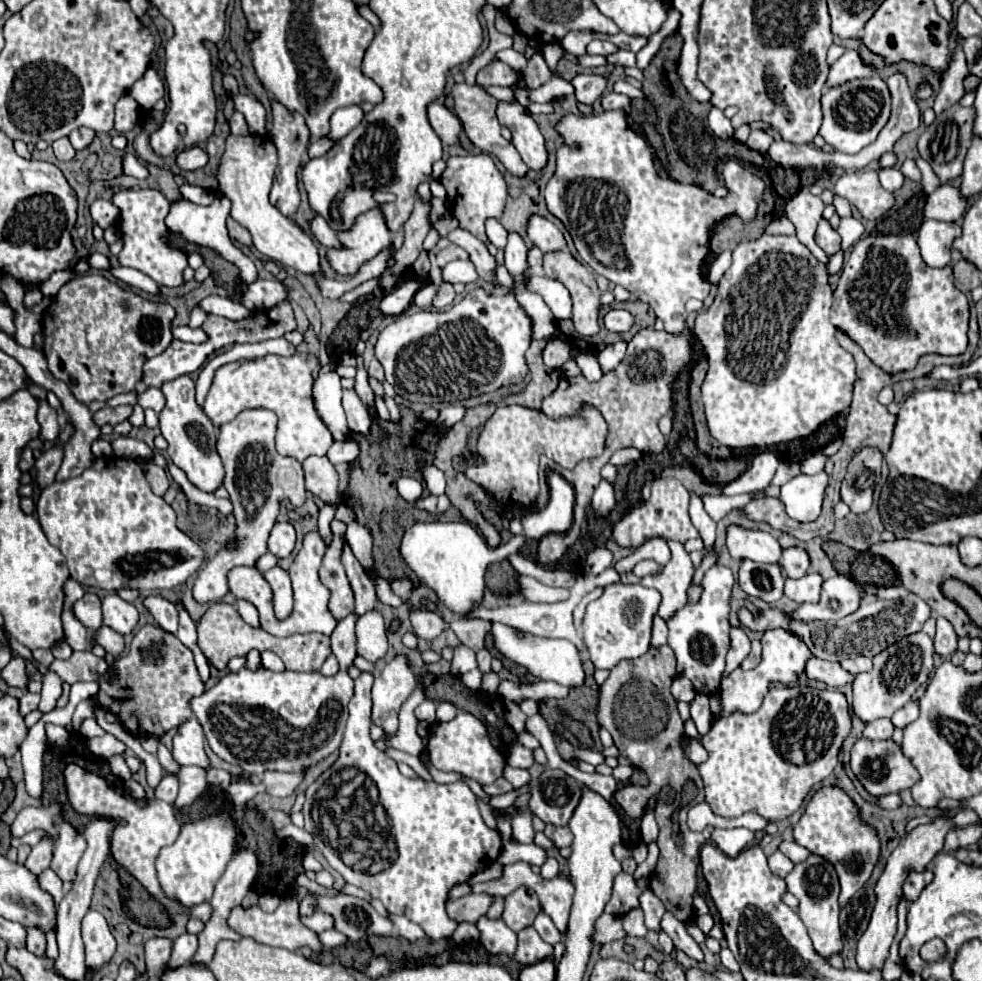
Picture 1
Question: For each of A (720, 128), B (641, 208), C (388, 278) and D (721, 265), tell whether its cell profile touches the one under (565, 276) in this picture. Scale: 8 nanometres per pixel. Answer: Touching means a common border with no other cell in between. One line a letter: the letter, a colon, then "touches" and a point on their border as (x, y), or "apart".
A: apart
B: touches (589, 268)
C: apart
D: apart

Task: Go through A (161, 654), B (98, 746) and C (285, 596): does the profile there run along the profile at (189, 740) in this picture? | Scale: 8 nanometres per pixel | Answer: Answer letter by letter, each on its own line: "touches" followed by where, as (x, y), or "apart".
A: touches (185, 721)
B: apart
C: apart

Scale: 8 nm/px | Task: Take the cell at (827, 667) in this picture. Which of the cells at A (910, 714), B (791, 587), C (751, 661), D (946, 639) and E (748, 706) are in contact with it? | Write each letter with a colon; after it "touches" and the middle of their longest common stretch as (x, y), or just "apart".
A: apart
B: apart
C: apart
D: apart
E: touches (805, 665)

